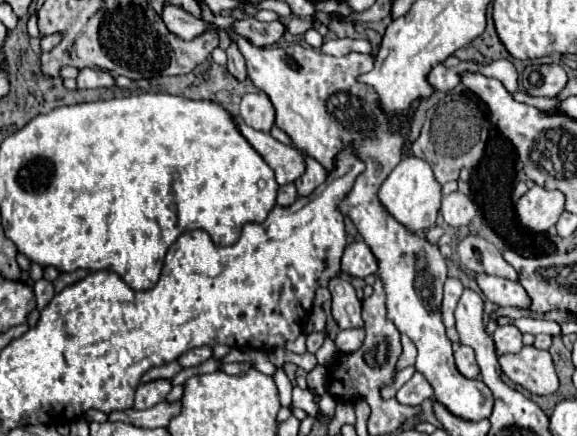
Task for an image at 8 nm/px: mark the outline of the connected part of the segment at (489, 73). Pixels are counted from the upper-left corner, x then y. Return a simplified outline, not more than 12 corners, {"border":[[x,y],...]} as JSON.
{"border":[[510,61],[480,67],[498,79],[510,93],[518,91],[518,73]]}

